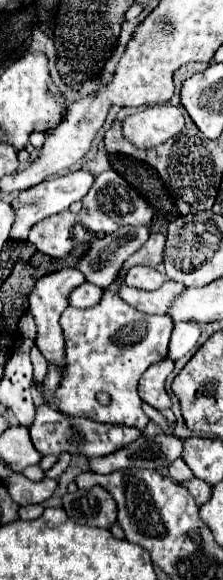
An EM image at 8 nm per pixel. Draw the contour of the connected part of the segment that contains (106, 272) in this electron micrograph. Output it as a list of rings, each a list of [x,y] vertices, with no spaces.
[[[76,226],[74,228],[74,236],[78,238],[78,242],[90,242],[92,246],[90,246],[90,250],[88,250],[88,254],[80,260],[80,264],[78,264],[78,270],[86,276],[86,280],[88,282],[92,282],[92,284],[96,284],[96,286],[100,286],[100,288],[110,288],[114,282],[116,282],[116,278],[120,276],[120,270],[122,270],[122,266],[124,266],[124,262],[136,252],[136,250],[140,250],[142,246],[144,246],[144,242],[148,240],[148,236],[150,236],[150,232],[148,232],[148,228],[146,226],[124,226],[124,228],[120,228],[120,230],[116,230],[116,234],[108,234],[108,236],[104,236],[104,238],[100,238],[100,240],[96,240],[90,232],[86,232],[82,226]]]

